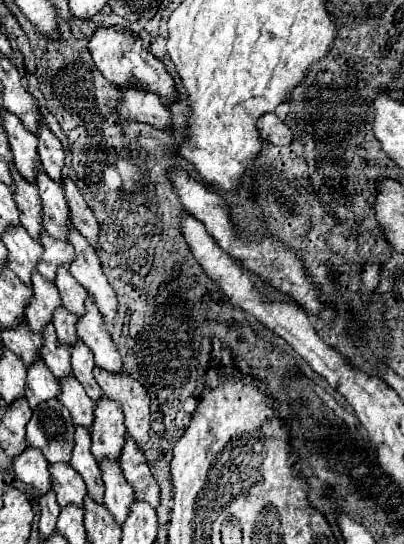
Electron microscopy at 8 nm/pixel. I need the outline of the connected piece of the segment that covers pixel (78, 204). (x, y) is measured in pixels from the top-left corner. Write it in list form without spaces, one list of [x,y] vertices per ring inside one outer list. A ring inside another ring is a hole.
[[[64,179],[64,191],[68,197],[68,205],[70,205],[70,213],[72,213],[72,225],[86,237],[86,241],[98,251],[100,249],[100,225],[92,213],[92,209],[88,207],[88,203],[84,201],[82,191],[76,187],[76,183],[72,179]]]

